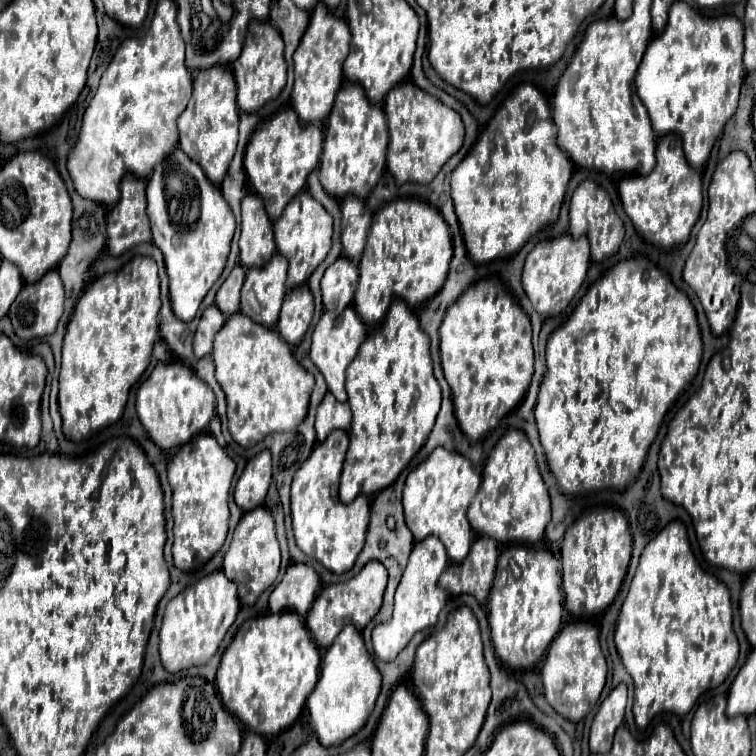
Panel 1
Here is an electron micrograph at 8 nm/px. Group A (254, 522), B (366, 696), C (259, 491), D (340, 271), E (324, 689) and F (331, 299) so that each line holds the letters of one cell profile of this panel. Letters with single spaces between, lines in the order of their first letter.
A
B E
C
D F

